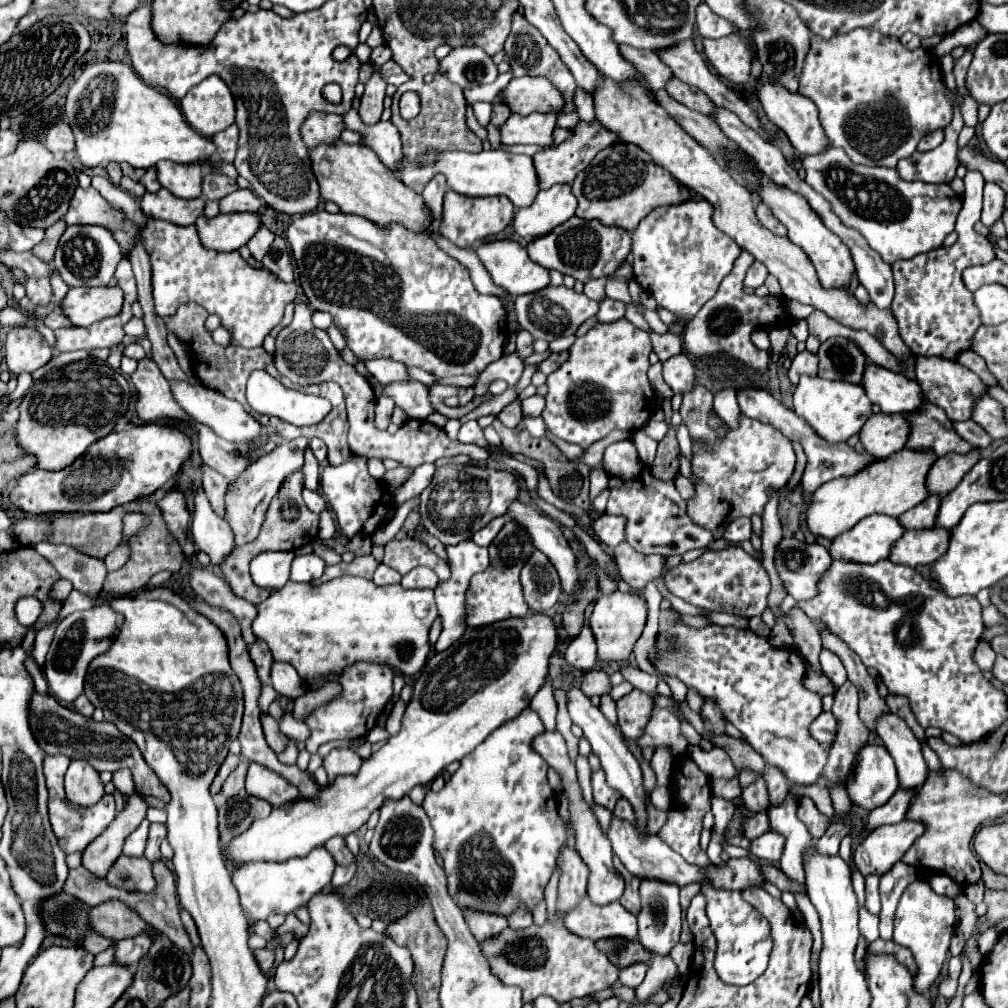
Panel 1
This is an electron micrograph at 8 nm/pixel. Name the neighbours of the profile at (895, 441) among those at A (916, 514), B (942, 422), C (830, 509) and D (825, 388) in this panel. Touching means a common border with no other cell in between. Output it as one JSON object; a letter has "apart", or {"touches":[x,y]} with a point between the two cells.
{"A":"apart","B":{"touches":[909,430]},"C":{"touches":[890,454]},"D":{"touches":[864,424]}}

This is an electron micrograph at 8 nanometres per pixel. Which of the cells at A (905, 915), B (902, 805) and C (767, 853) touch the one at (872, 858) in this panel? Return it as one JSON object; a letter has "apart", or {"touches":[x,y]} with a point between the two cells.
{"A":"apart","B":{"touches":[885,824]},"C":"apart"}

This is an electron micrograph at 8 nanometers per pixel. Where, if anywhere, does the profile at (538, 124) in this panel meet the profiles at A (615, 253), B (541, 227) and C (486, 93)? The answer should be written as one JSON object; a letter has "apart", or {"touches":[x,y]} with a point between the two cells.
{"A":"apart","B":"apart","C":"apart"}

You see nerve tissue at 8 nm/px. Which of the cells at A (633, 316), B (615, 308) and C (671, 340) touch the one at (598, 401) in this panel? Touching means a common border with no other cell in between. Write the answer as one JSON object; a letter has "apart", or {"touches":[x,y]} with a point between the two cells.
{"A":{"touches":[634,324]},"B":{"touches":[612,321]},"C":{"touches":[650,340]}}

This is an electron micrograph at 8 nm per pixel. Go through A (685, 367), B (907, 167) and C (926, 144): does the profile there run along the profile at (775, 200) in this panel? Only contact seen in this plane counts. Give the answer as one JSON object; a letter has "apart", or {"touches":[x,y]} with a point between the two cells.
{"A":"apart","B":"apart","C":"apart"}

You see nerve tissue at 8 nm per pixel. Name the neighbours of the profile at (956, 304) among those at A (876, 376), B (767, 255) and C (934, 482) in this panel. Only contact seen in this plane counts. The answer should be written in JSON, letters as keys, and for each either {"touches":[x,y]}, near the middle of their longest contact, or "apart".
{"A":"apart","B":{"touches":[900,334]},"C":"apart"}

